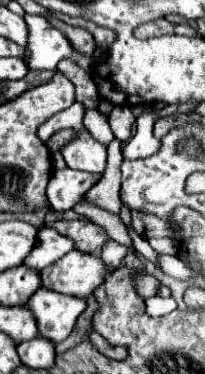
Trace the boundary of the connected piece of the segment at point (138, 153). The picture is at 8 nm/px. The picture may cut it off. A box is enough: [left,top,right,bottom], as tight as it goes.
[123,109,161,159]

